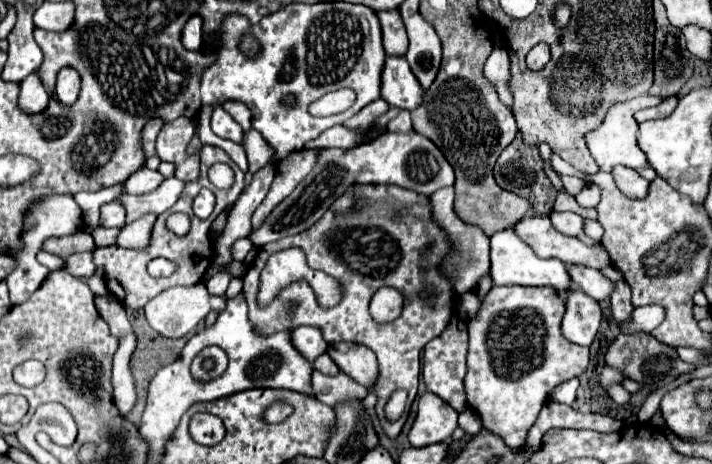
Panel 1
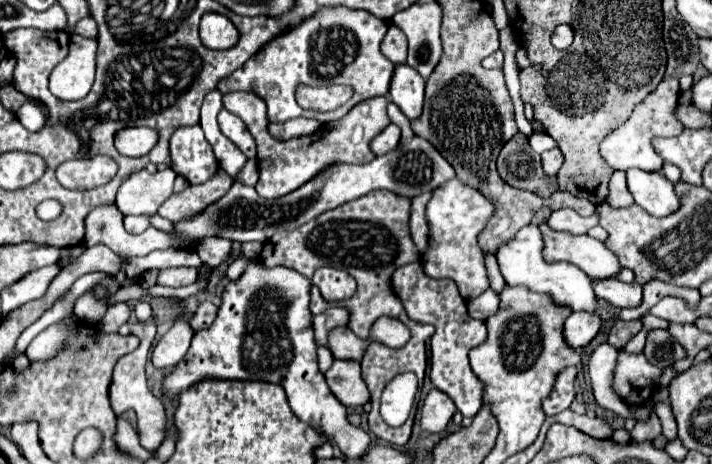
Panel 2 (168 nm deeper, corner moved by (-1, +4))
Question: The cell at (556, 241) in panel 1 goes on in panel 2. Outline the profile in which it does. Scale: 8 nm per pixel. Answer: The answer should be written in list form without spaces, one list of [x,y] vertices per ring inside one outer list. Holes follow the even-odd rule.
[[[541,224],[539,228],[545,240],[543,258],[547,262],[571,262],[593,280],[617,278],[621,270],[619,260],[603,242],[587,234],[573,236],[567,232],[555,232],[547,224]]]

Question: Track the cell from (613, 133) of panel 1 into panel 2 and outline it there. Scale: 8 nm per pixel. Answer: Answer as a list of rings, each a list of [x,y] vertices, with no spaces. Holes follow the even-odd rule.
[[[667,78],[663,80],[655,92],[651,92],[641,104],[635,106],[631,118],[621,124],[617,130],[613,130],[603,142],[601,142],[601,156],[607,160],[607,164],[615,170],[629,170],[629,168],[641,168],[645,172],[659,172],[663,166],[663,158],[653,150],[653,138],[655,136],[679,136],[683,132],[683,124],[677,120],[675,110],[679,104],[679,80]]]

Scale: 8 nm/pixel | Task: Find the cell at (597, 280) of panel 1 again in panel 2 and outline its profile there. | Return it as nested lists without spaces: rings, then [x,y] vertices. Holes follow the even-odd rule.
[[[617,278],[595,280],[593,288],[595,288],[597,298],[607,300],[615,308],[635,308],[641,304],[641,298],[643,298],[643,290],[637,282],[625,284]]]

